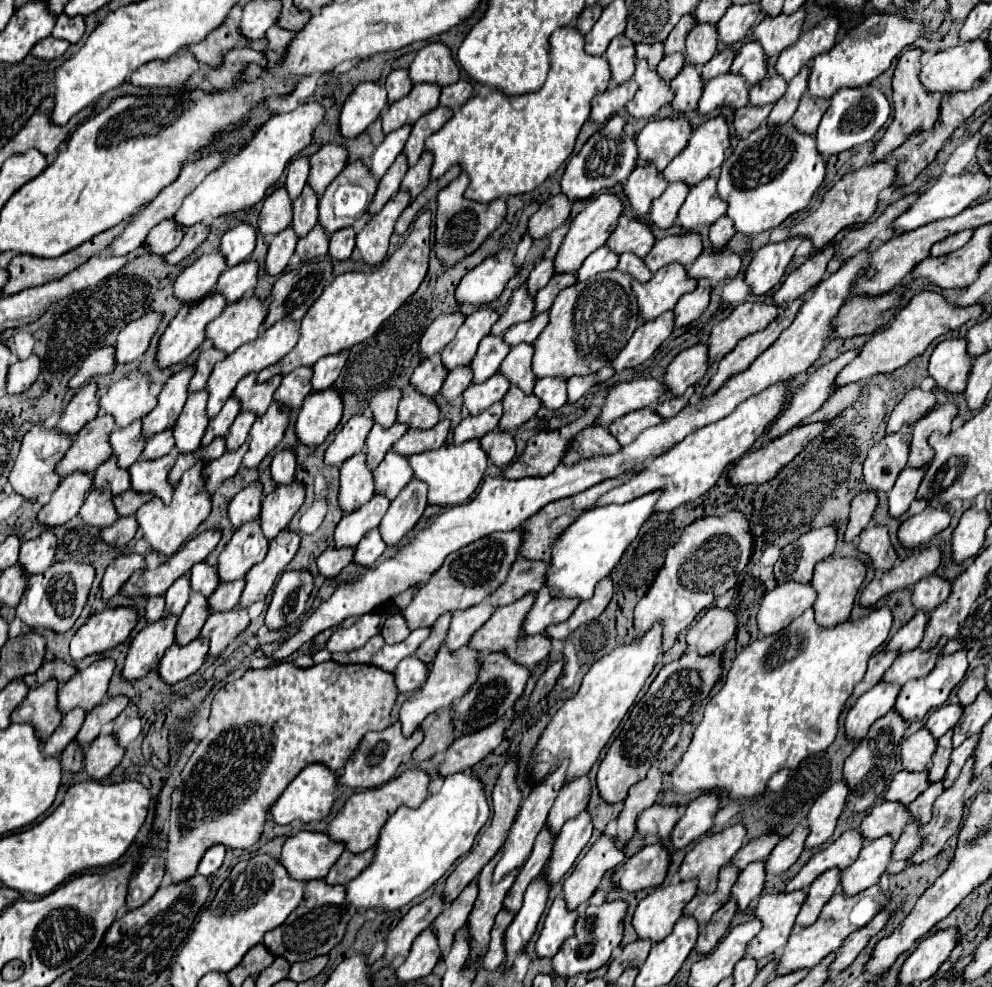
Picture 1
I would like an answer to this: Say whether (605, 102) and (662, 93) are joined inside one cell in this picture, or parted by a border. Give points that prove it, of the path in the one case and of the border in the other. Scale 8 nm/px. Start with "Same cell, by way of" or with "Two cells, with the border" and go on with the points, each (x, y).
Two cells, with the border (626, 107), (627, 103), (631, 101), (631, 99), (635, 96), (635, 93), (639, 90), (639, 84), (633, 78)

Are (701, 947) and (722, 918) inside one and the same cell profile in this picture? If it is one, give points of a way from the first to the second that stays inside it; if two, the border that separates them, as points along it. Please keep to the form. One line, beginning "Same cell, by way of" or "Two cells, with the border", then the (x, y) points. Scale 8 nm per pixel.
Same cell, by way of (707, 945)

